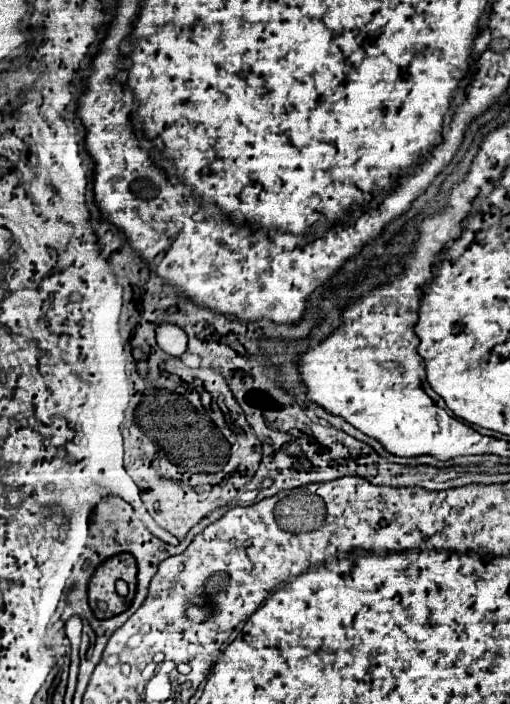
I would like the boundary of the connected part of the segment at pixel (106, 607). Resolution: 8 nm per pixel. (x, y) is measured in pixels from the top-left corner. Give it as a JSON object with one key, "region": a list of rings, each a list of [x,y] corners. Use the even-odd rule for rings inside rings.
{"region":[[[129,552],[115,554],[101,562],[89,582],[89,606],[97,618],[111,618],[125,612],[135,596],[137,564]],[[125,580],[129,594],[123,598],[115,592],[115,582]]]}

